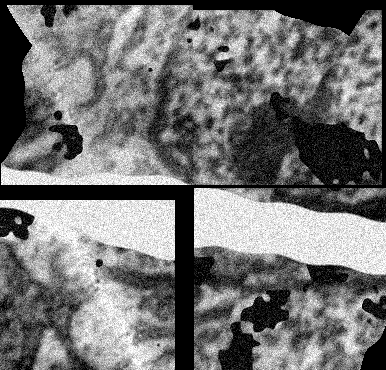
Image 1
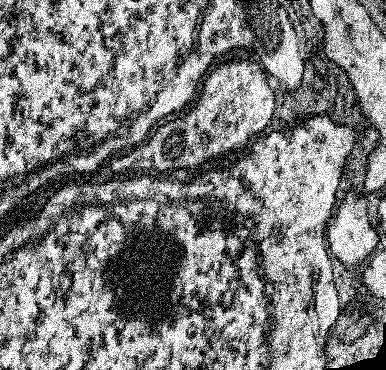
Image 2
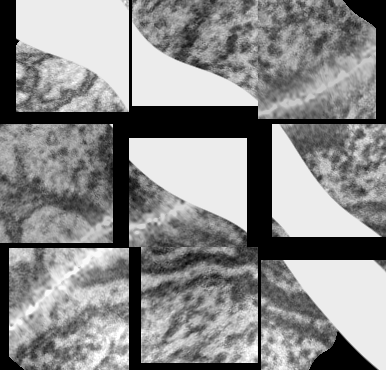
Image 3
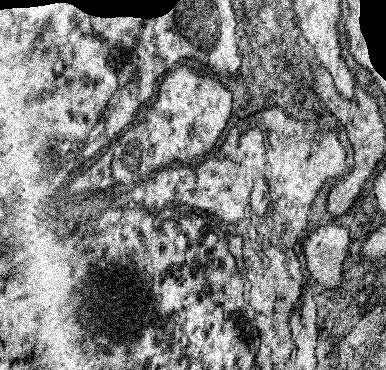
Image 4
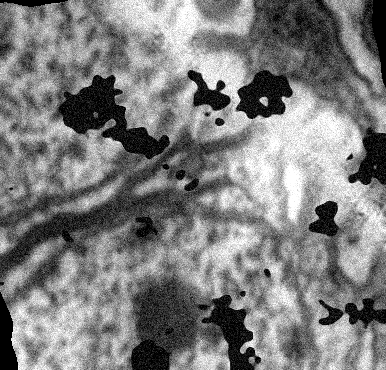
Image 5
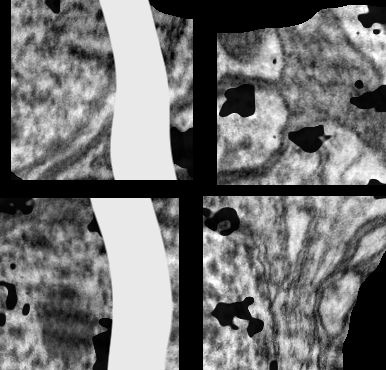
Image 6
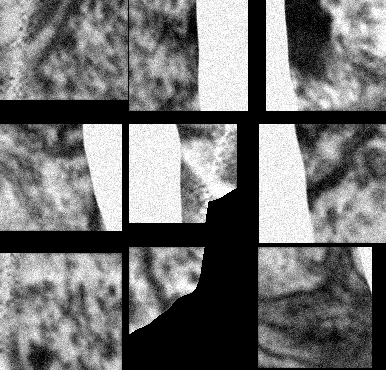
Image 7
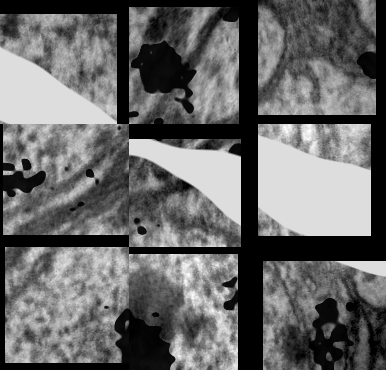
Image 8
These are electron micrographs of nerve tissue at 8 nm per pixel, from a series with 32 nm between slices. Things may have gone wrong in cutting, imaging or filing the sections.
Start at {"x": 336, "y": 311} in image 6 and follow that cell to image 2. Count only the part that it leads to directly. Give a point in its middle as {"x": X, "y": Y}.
{"x": 352, "y": 239}

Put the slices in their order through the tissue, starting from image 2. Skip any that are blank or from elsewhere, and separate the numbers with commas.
2, 3, 1, 7, 4, 8, 5, 6

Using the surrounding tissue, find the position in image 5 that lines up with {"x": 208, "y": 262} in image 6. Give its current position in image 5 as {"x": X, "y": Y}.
{"x": 234, "y": 257}

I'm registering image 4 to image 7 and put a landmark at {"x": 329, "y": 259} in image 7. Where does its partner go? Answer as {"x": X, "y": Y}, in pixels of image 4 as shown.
{"x": 247, "y": 131}

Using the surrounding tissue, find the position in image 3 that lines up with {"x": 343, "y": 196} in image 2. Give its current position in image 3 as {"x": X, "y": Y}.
{"x": 50, "y": 103}

